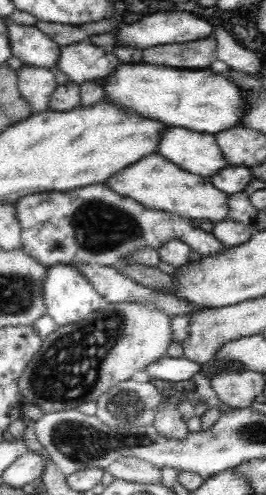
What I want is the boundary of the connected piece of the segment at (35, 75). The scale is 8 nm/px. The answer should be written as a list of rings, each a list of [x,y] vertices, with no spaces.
[[[23,64],[17,71],[17,89],[33,112],[43,112],[49,105],[49,95],[58,86],[50,69]]]

